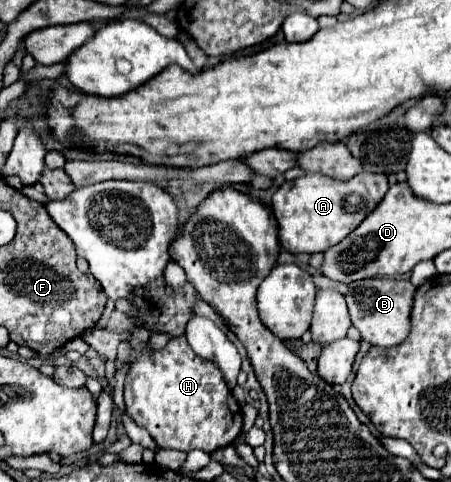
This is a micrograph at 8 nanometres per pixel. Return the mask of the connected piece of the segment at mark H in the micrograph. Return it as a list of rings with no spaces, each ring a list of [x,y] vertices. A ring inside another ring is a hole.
[[[185,335],[173,337],[167,343],[167,347],[159,351],[151,351],[149,343],[141,343],[131,351],[129,371],[125,377],[125,407],[127,413],[133,415],[135,423],[147,429],[161,449],[179,449],[185,453],[193,449],[201,449],[205,453],[213,453],[221,447],[231,445],[243,429],[241,405],[227,387],[221,369],[213,361],[195,355]]]

